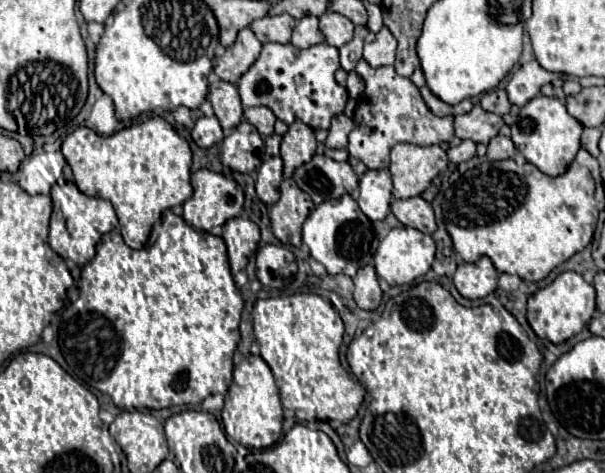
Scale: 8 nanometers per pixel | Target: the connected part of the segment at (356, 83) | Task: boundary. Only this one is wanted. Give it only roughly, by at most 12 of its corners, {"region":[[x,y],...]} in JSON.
{"region":[[357,74],[347,78],[347,92],[359,98],[363,80]]}

